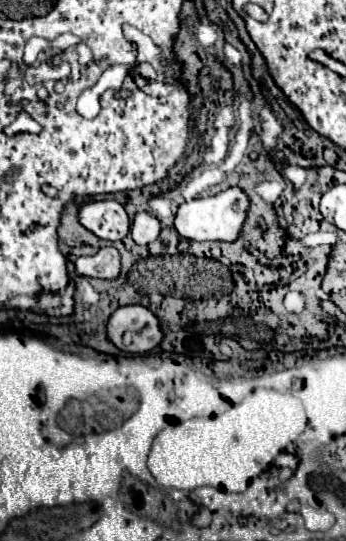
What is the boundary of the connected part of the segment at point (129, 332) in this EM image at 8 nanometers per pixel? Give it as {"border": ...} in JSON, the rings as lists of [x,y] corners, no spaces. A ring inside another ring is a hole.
{"border":[[[119,307],[107,321],[107,339],[121,351],[145,353],[161,343],[163,333],[147,307]]]}

